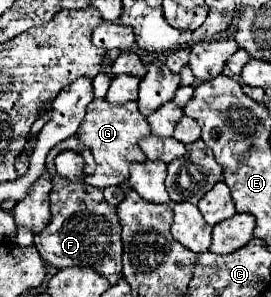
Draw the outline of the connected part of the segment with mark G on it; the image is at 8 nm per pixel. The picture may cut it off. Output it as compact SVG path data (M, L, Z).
M93 99L91 105L87 105L87 115L83 125L79 125L79 133L75 133L79 137L79 141L91 149L97 169L93 175L89 175L85 179L87 185L93 187L113 187L113 185L121 185L123 181L129 179L129 165L133 161L143 163L147 157L141 153L137 141L141 137L147 137L151 133L149 125L147 125L147 117L143 117L137 109L135 101L127 101L123 105L111 105L107 99Z

